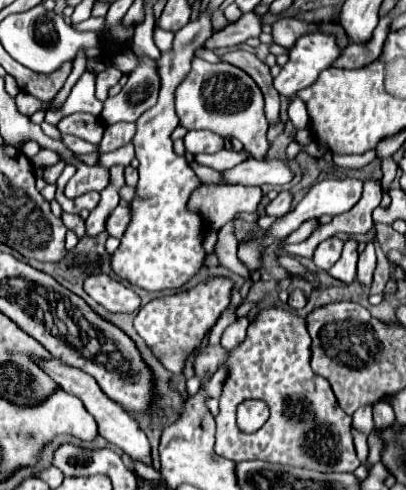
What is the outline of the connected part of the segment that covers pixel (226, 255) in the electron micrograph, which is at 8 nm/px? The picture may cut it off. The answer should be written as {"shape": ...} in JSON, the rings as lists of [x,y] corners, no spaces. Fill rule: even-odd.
{"shape":[[[226,223],[220,230],[214,254],[220,263],[229,271],[235,271],[245,277],[246,283],[241,287],[240,293],[243,299],[246,298],[251,287],[251,274],[237,257],[238,244],[234,235],[234,223]]]}

